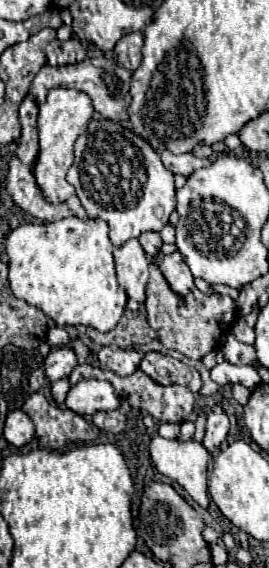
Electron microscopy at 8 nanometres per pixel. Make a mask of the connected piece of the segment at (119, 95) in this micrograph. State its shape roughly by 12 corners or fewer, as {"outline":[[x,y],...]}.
{"outline":[[104,56],[44,64],[30,96],[76,88],[110,120],[128,120],[130,70]]}

